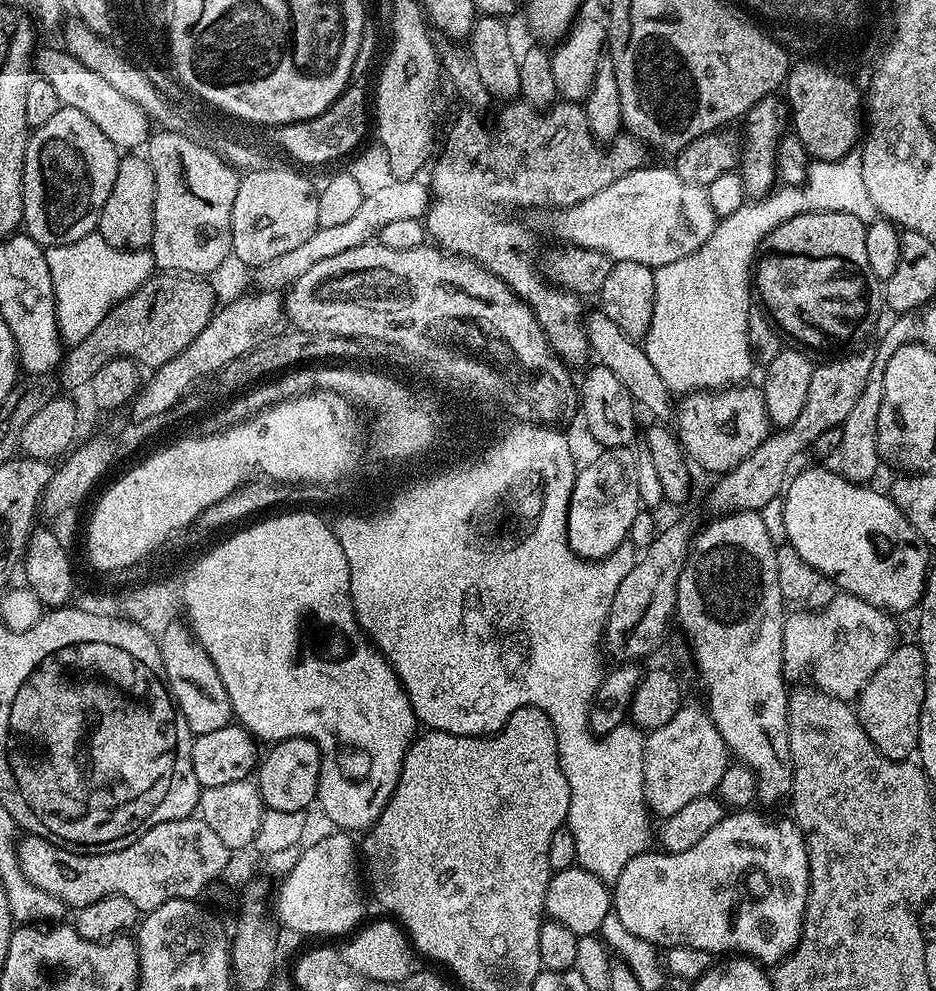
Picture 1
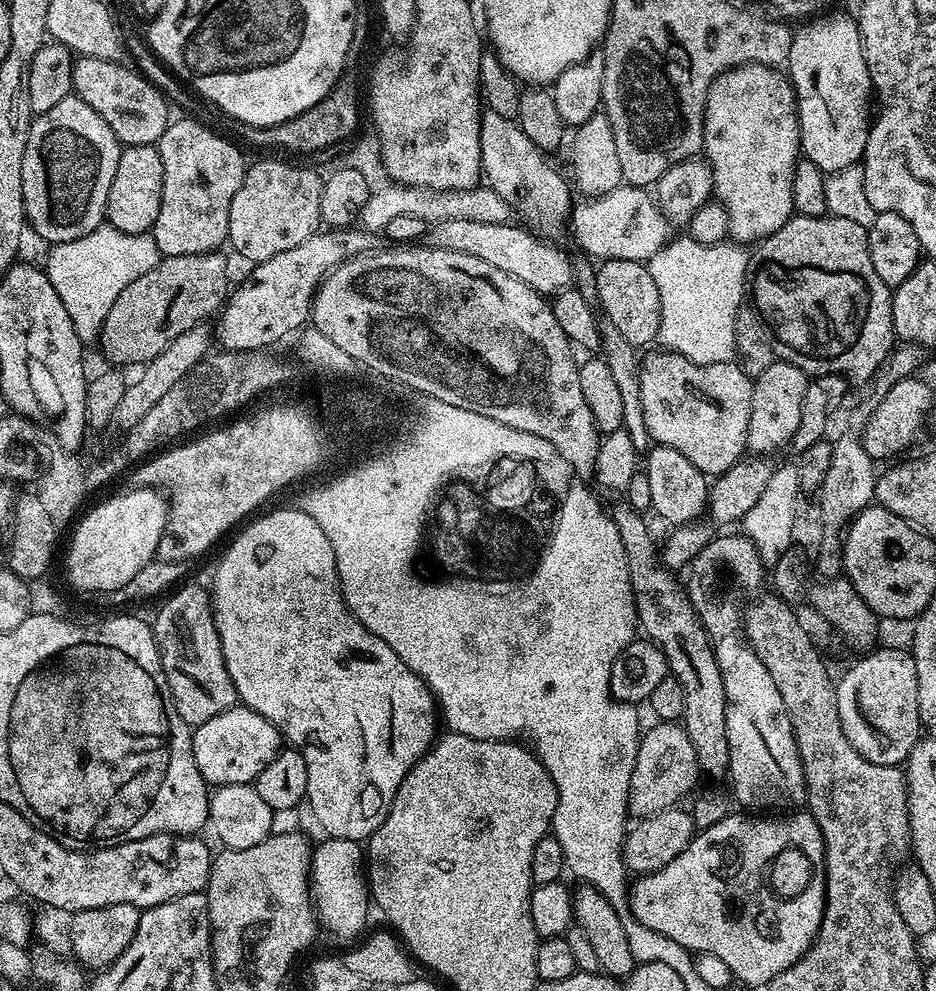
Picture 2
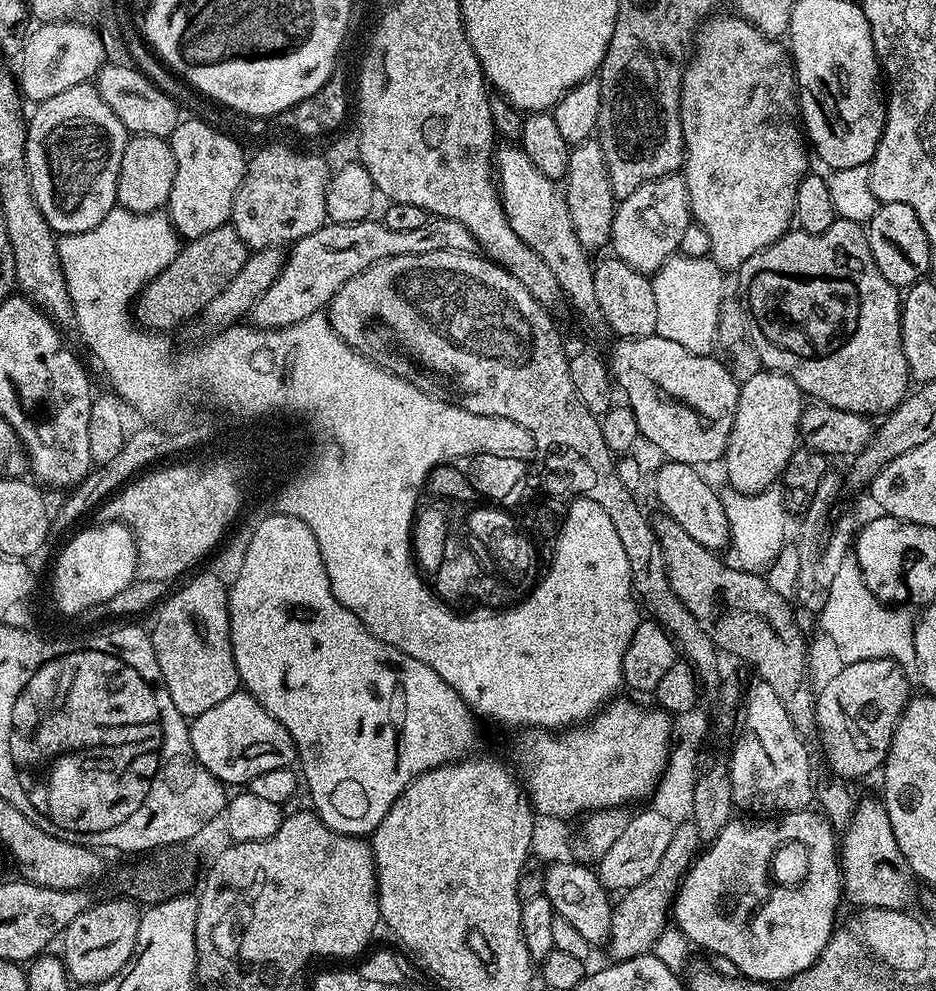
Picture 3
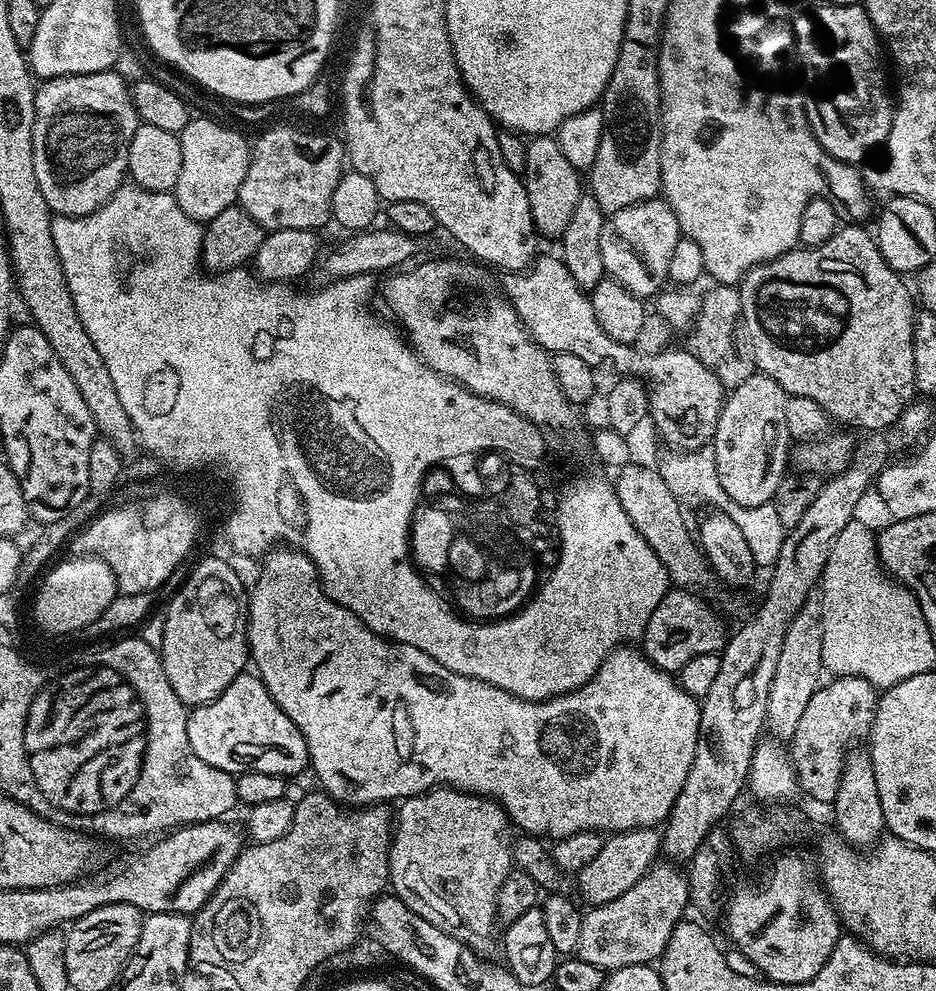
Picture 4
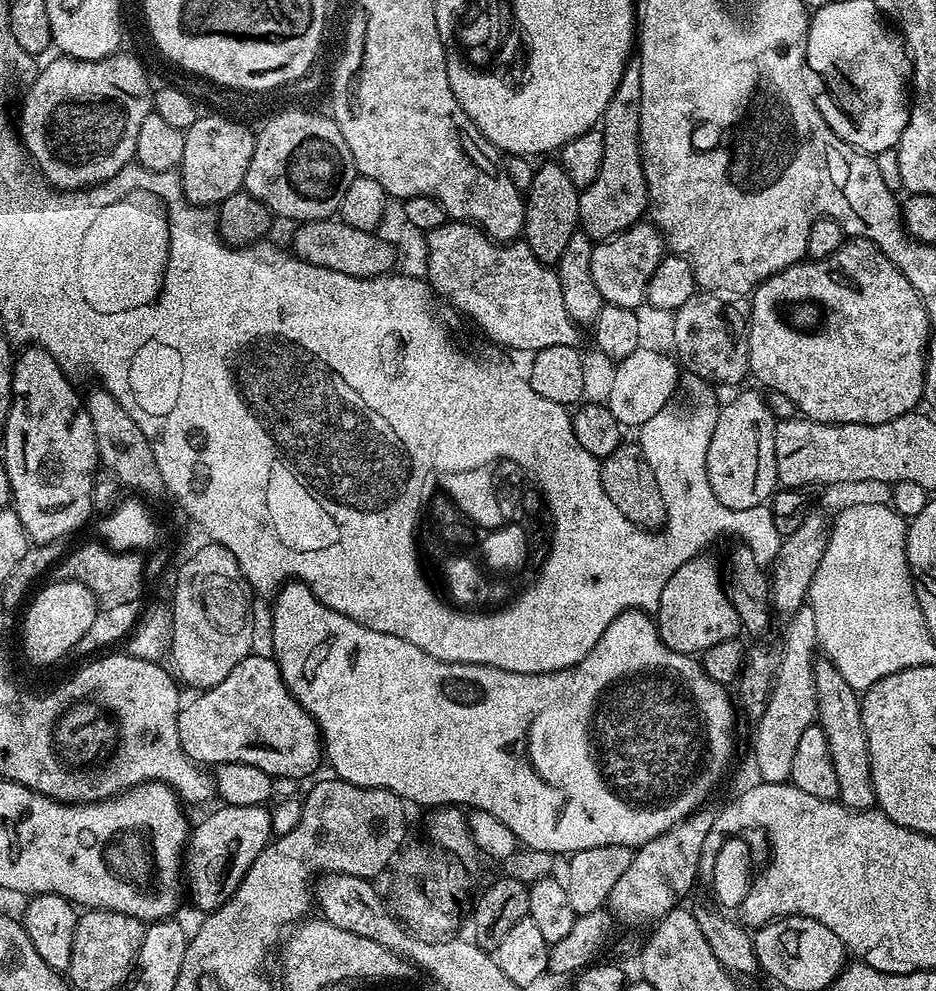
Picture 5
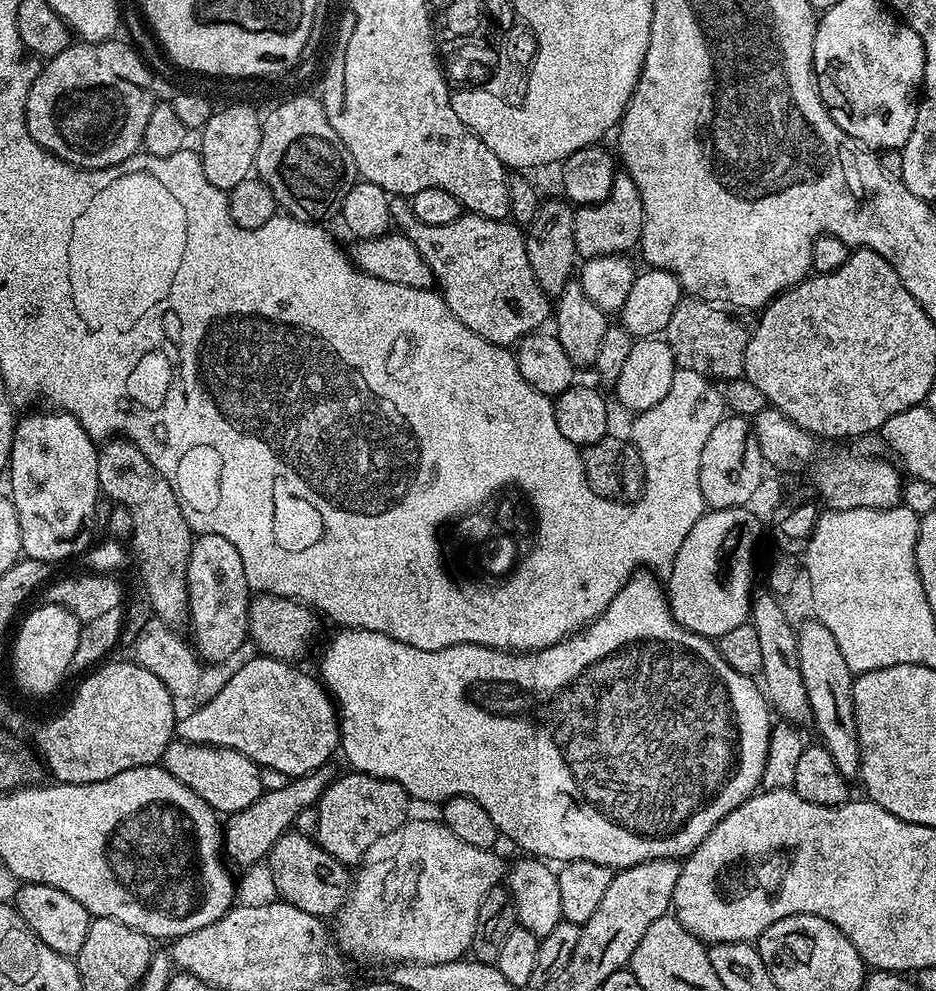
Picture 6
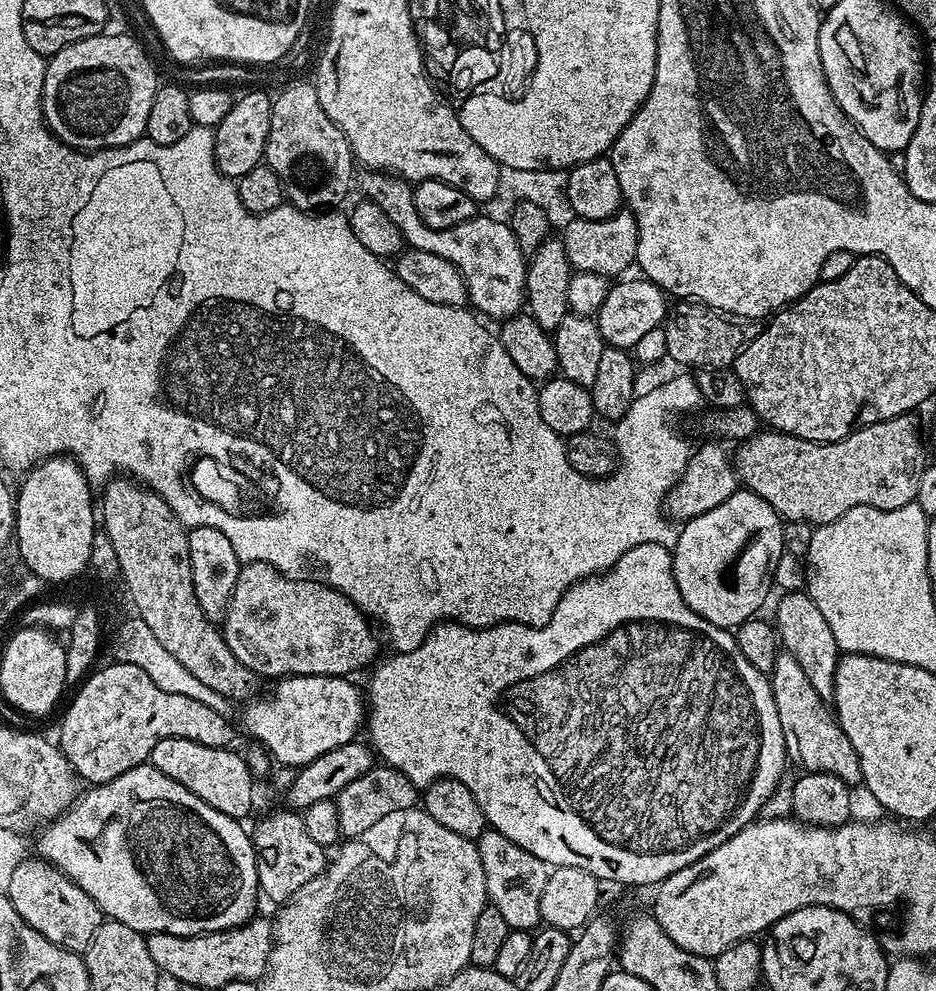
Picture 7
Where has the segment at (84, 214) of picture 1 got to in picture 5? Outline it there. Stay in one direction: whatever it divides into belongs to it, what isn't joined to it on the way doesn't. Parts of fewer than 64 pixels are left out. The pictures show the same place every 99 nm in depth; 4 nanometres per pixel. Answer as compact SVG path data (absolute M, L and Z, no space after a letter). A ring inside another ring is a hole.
M117 51L101 60L75 60L63 54L55 58L37 74L24 96L18 135L38 172L40 167L39 175L57 190L74 192L114 178L118 170L133 163L138 130L146 114L153 111L154 92L148 89L147 70L127 51Z

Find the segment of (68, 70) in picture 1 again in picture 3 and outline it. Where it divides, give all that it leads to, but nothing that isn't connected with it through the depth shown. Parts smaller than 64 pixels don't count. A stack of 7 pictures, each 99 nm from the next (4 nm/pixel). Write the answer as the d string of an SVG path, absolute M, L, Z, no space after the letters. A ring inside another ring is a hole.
M105 63L100 71L95 73L94 83L102 94L102 102L118 114L118 122L130 134L137 136L163 136L171 137L172 131L182 119L181 109L176 100L169 97L154 81L149 80L136 66L131 63L111 64Z

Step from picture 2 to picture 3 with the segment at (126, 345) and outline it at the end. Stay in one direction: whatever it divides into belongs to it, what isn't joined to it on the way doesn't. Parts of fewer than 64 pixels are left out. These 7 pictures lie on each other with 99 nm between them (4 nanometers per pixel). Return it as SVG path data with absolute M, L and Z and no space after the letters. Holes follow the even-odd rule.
M231 223L218 226L218 230L210 230L210 234L202 234L202 238L187 241L174 258L174 262L170 262L170 266L166 266L166 270L162 270L162 274L155 276L136 297L134 301L135 319L145 329L156 334L168 334L171 333L171 328L176 328L179 324L186 323L185 325L187 325L189 322L195 321L200 311L206 306L206 302L211 302L215 296L222 294L222 290L226 290L226 286L230 286L234 274L238 274L238 270L242 270L249 255L250 249L242 242L242 238L238 238L238 230L234 230Z

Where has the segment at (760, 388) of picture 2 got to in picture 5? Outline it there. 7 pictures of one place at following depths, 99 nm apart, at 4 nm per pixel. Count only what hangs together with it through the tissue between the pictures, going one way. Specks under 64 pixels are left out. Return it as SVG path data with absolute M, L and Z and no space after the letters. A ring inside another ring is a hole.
M740 392L721 407L706 450L706 474L710 478L710 490L714 490L714 498L718 498L722 506L730 506L730 510L750 510L765 503L777 491L774 466L777 423L761 393Z

